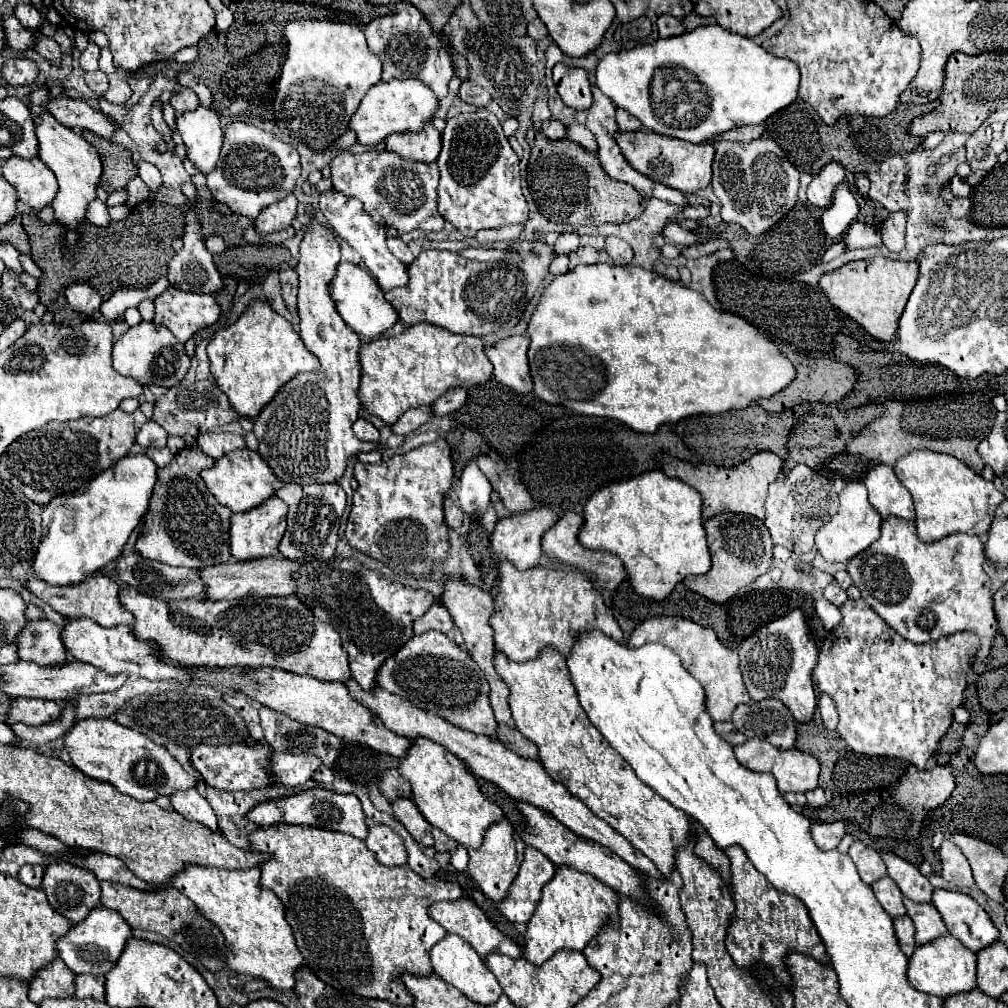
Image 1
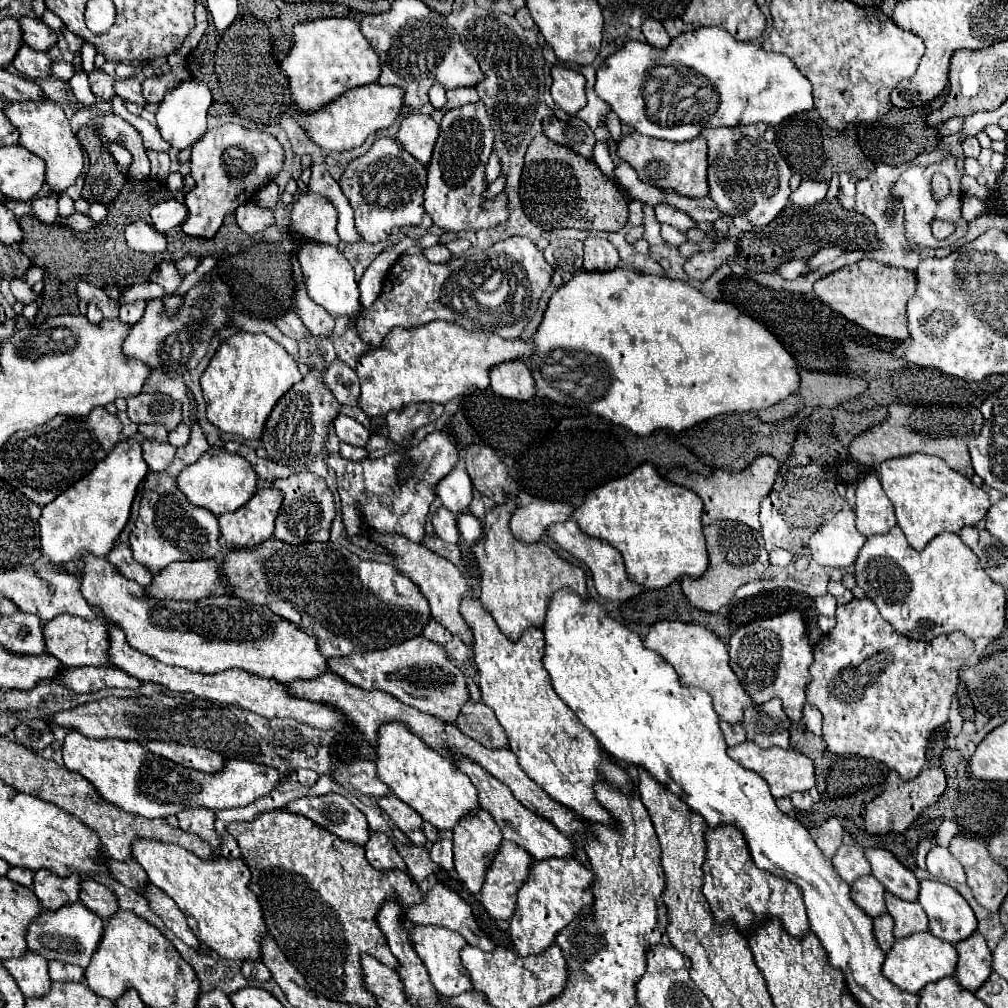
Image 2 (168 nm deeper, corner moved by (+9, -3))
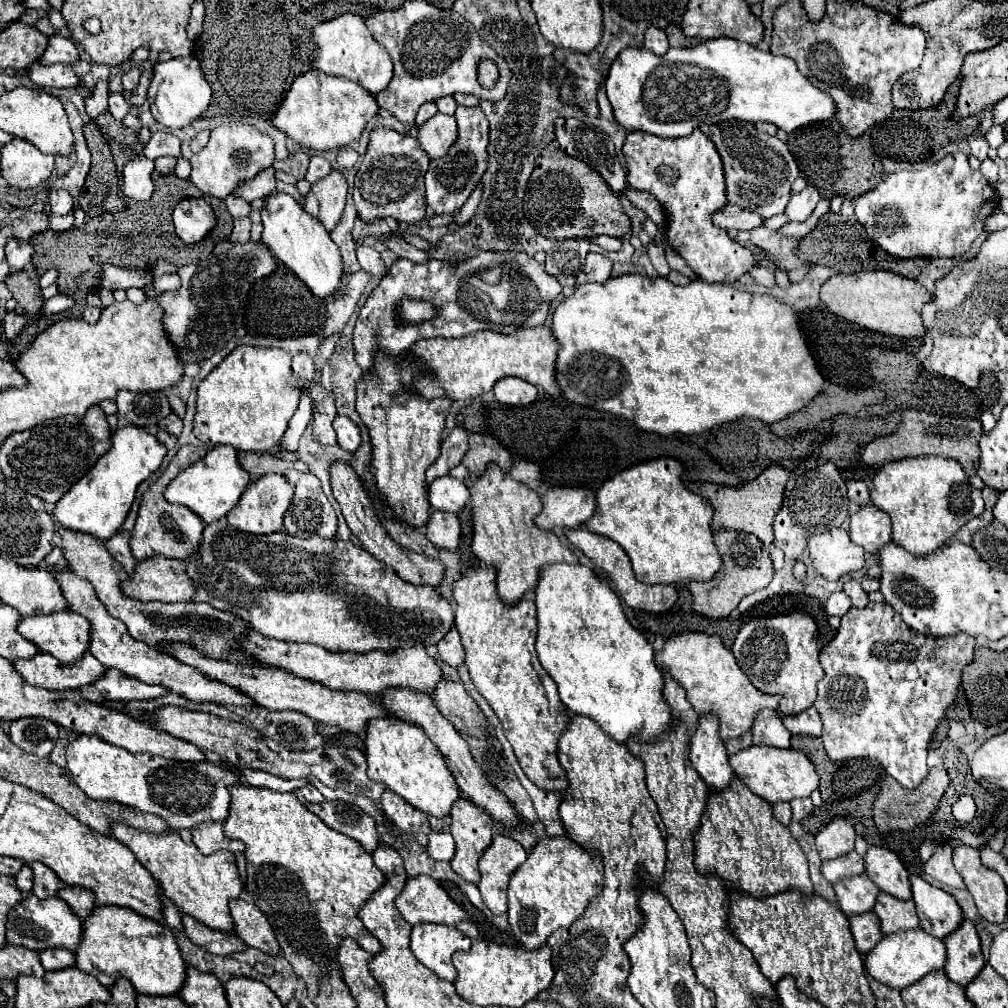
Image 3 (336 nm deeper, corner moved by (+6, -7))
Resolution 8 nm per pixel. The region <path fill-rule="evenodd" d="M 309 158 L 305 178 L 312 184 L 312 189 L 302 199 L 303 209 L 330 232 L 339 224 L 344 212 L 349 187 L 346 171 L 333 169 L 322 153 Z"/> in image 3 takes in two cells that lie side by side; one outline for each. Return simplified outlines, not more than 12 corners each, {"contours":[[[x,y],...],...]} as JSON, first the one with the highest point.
{"contours":[[[322,153],[309,158],[305,175],[314,184],[333,170]],[[346,171],[312,184],[303,209],[329,232],[344,212]]]}

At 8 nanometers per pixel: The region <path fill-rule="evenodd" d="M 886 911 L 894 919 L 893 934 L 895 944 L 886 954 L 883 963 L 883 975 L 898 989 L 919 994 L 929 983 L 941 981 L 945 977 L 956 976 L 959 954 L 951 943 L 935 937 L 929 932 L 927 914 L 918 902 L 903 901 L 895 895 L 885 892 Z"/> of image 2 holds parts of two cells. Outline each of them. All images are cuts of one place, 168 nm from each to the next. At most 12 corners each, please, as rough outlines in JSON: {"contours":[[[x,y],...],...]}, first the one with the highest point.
{"contours":[[[885,892],[886,911],[894,919],[895,940],[929,932],[918,902]],[[930,932],[895,940],[882,971],[919,994],[956,976],[957,949]]]}

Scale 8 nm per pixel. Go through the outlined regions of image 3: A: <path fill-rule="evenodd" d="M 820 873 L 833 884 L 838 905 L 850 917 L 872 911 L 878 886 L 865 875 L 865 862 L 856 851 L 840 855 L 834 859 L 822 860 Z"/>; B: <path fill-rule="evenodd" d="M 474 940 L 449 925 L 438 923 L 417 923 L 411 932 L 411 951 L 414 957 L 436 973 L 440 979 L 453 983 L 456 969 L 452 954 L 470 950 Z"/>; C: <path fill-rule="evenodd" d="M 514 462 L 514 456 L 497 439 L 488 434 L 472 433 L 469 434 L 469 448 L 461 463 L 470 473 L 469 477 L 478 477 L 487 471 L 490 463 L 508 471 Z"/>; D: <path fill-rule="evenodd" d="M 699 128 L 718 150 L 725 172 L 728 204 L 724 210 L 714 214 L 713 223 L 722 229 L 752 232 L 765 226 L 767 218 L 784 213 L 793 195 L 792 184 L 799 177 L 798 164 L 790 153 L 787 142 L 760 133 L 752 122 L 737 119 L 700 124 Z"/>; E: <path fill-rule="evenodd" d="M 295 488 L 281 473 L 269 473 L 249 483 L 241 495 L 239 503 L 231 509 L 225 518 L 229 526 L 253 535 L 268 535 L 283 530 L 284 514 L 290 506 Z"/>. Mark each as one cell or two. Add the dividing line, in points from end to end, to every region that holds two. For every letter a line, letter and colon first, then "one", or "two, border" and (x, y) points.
A: two, border (864, 874), (853, 874), (833, 884)
B: one
C: one
D: two, border (728, 204), (734, 203), (744, 209), (752, 210), (765, 219)
E: one

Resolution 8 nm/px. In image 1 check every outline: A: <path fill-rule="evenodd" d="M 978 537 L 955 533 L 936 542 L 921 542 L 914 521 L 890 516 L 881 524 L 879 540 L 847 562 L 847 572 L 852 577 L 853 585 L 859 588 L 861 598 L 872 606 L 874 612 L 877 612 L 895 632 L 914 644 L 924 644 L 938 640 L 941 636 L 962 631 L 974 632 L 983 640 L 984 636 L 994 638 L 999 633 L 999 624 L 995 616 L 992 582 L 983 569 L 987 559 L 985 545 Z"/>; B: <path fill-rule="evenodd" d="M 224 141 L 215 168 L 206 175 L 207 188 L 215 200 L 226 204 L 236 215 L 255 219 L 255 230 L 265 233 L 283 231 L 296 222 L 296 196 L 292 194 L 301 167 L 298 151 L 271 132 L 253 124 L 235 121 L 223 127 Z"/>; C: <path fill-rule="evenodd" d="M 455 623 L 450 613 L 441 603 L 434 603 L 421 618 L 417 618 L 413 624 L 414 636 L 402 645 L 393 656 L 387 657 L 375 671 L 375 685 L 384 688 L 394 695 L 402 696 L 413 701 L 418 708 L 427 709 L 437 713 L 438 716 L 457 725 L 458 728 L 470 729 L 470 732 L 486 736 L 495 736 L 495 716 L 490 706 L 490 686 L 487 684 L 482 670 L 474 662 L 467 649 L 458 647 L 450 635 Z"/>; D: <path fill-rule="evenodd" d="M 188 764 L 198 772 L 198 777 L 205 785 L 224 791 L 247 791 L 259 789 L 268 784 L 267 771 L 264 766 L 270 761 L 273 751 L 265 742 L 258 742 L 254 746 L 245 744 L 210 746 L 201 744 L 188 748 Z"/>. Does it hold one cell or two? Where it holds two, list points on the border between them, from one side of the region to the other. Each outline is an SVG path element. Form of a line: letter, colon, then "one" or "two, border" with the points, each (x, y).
A: one
B: two, border (291, 193), (266, 205), (257, 214), (255, 219)
C: two, border (414, 635), (433, 629), (449, 636)
D: one

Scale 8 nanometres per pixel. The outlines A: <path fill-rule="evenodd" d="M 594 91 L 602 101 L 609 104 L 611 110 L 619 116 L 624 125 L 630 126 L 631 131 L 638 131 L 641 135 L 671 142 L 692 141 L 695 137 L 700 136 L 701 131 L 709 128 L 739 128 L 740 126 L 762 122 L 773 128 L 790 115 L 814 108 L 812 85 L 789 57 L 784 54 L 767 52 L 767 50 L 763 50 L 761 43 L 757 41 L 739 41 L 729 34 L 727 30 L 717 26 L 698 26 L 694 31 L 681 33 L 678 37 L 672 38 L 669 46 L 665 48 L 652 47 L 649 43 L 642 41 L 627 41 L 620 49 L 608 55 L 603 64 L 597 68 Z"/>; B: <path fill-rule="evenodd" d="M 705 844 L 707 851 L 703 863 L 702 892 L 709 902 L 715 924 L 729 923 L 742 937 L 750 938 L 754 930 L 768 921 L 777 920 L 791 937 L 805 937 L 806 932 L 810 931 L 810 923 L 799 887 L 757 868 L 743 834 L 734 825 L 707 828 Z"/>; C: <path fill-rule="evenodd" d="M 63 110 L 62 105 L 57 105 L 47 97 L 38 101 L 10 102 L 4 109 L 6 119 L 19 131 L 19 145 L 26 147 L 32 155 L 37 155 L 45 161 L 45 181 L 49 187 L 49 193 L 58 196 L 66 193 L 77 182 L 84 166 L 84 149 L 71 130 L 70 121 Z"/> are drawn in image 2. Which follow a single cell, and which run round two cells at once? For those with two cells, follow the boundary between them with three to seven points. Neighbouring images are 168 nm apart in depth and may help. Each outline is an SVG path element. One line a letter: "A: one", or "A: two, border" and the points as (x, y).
A: one
B: one
C: one

